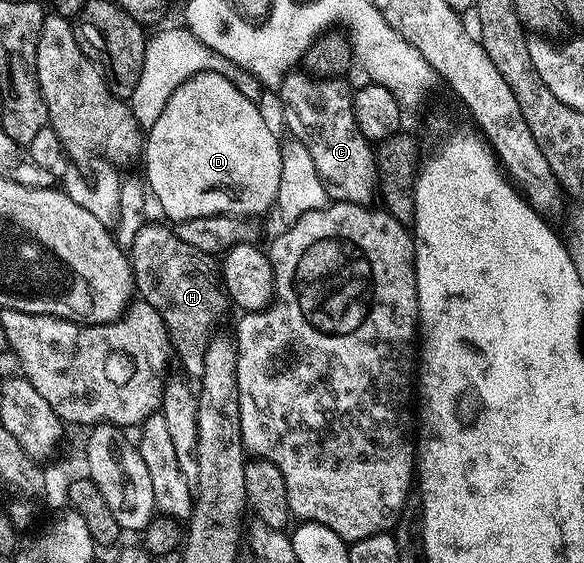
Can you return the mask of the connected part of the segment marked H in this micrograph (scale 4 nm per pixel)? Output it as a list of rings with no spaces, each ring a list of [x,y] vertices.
[[[143,224],[129,239],[131,276],[135,280],[138,297],[153,308],[157,308],[161,320],[167,326],[169,346],[174,357],[176,354],[180,364],[191,373],[191,378],[197,380],[203,371],[205,348],[215,328],[215,321],[219,318],[219,305],[225,302],[225,294],[221,289],[216,259],[205,252],[197,252],[197,248],[191,247],[190,244],[185,244],[185,240],[181,240],[181,236],[177,236],[170,225],[167,226]]]

